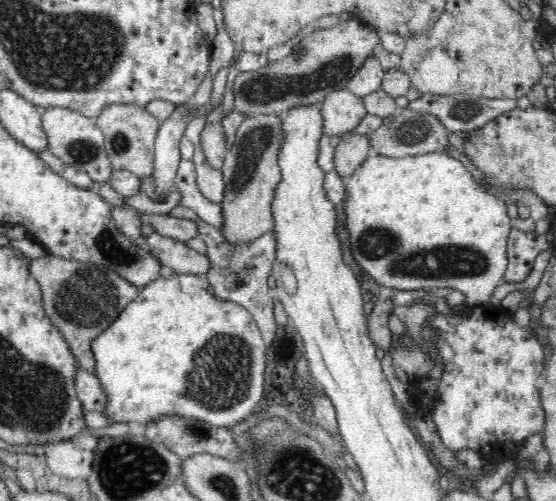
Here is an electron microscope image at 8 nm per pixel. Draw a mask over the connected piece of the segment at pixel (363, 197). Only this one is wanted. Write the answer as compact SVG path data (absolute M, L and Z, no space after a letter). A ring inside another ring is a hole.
M434 151L416 156L405 156L398 158L388 158L384 155L377 155L366 158L352 172L350 178L346 178L346 226L350 232L350 242L352 242L352 256L356 258L358 264L368 270L370 276L382 286L397 288L398 290L419 290L427 286L428 289L442 291L445 287L452 287L464 293L469 306L474 304L484 304L490 300L494 288L504 282L503 276L507 268L506 242L508 234L513 229L512 219L513 209L506 208L506 201L502 197L490 195L490 192L482 191L482 188L475 184L472 173L466 169L464 163L448 155L448 153Z

